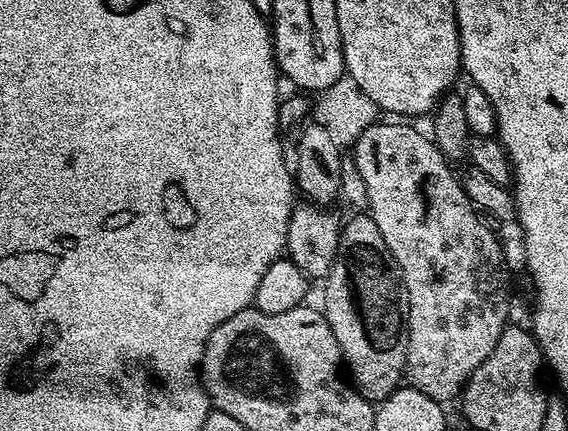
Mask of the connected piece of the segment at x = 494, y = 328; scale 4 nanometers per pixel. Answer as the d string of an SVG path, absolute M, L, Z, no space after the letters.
M375 121L370 127L360 133L358 139L352 144L352 161L364 177L364 185L368 188L368 201L366 207L368 214L376 221L376 229L380 229L380 237L384 237L384 245L396 257L396 265L400 265L402 280L408 293L408 333L406 334L406 370L405 378L409 386L416 388L420 393L432 397L440 404L449 404L449 399L457 400L461 396L466 382L472 377L472 373L484 362L496 349L496 341L504 333L508 326L506 319L510 315L510 271L506 268L506 255L502 252L502 243L494 236L494 231L489 227L491 224L480 214L473 201L466 196L465 189L462 188L459 176L454 176L451 160L445 159L436 146L433 138L422 131L417 131L414 127L409 127L406 121L390 121L394 123L382 123Z

